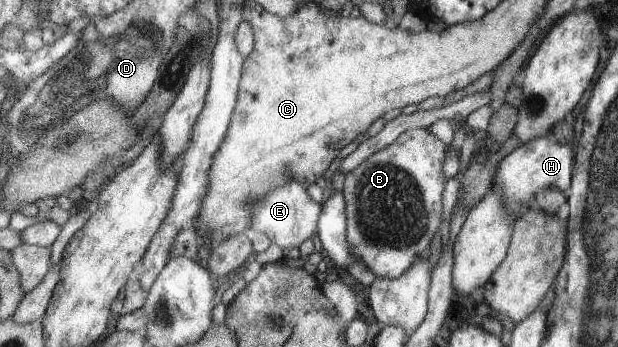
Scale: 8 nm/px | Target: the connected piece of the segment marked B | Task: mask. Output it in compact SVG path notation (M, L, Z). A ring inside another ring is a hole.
M409 129L346 174L341 193L346 202L347 242L356 261L361 260L376 277L400 277L430 247L429 243L441 225L443 189L447 183L445 175L441 179L441 159L445 161L447 149L445 143L429 129Z

